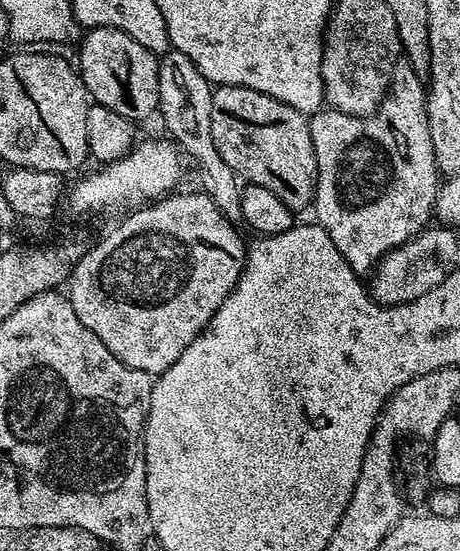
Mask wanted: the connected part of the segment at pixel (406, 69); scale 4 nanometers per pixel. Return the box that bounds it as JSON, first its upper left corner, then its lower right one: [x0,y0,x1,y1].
[309,59,439,274]

